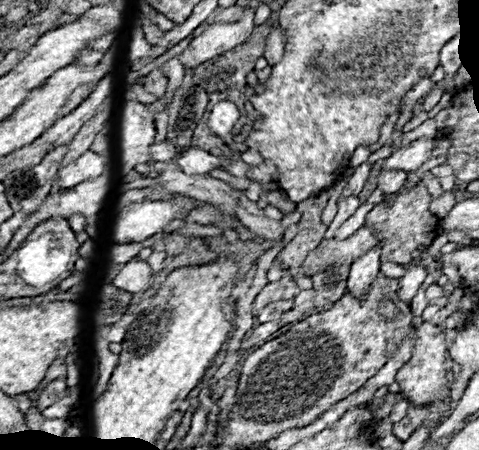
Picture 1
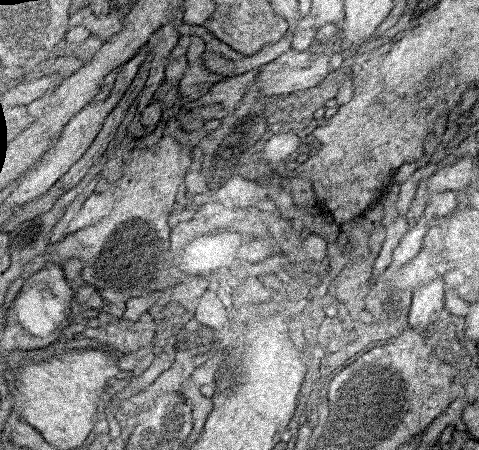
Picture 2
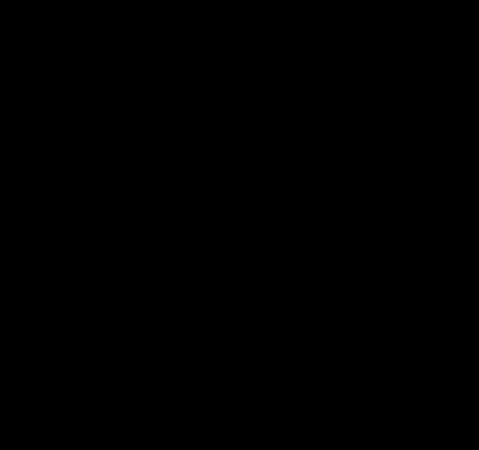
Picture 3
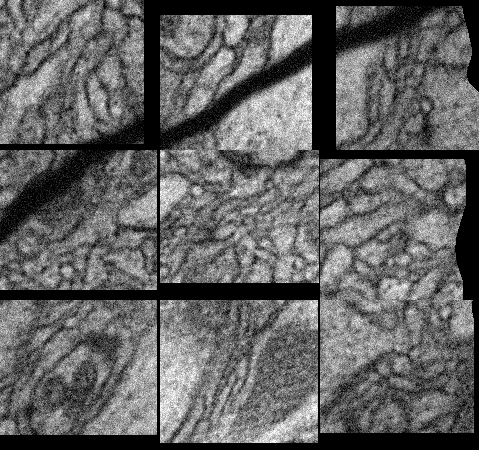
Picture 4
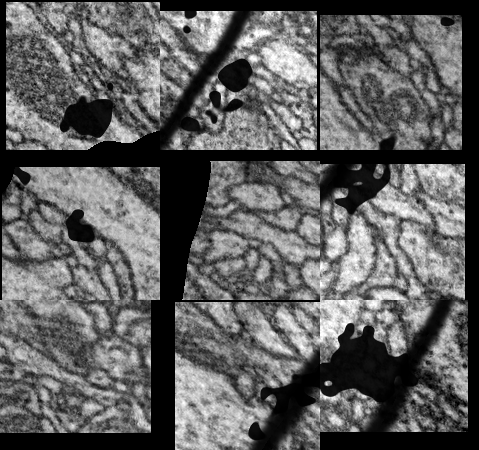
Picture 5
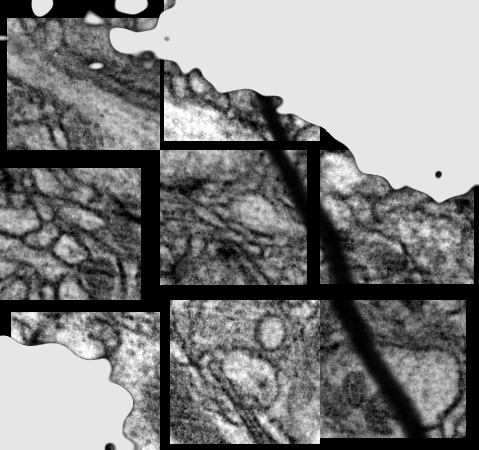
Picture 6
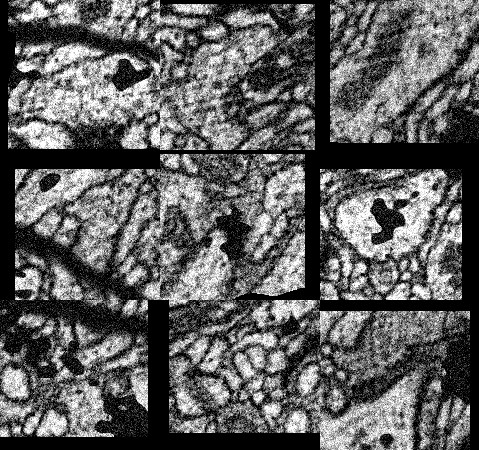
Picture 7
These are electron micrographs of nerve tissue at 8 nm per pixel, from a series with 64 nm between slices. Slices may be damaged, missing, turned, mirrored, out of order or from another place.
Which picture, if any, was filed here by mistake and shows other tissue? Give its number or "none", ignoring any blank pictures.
none

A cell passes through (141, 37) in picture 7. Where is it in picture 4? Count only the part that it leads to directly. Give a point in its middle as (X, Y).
(40, 52)

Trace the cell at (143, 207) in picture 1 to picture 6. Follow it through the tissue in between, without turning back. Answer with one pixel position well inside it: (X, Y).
(250, 210)

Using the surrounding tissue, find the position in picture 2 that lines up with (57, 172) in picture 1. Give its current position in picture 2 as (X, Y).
(63, 218)

